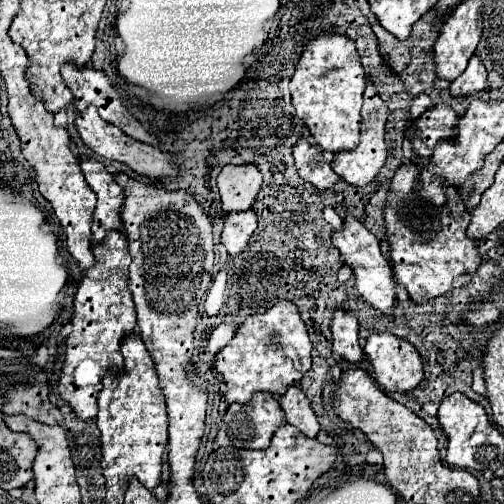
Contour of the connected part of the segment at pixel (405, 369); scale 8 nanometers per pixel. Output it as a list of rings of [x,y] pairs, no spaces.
[[[369,334],[363,352],[373,364],[377,382],[389,392],[407,392],[423,380],[423,364],[415,346],[399,336]]]

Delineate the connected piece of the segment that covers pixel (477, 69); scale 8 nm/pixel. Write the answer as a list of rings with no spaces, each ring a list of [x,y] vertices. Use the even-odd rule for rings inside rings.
[[[473,54],[467,70],[457,80],[451,82],[451,94],[453,96],[469,96],[473,92],[485,90],[485,86],[487,86],[487,70],[485,70],[481,58],[477,54]]]

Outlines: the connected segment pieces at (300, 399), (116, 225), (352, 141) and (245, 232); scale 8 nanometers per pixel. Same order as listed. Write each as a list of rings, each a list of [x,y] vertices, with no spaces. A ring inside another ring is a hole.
[[[289,386],[279,402],[281,402],[281,408],[283,408],[289,424],[299,428],[305,436],[311,436],[311,438],[317,436],[317,432],[319,432],[317,416],[313,414],[309,400],[299,386]]]
[[[81,160],[81,170],[85,174],[85,180],[87,184],[93,188],[93,192],[97,194],[97,208],[95,208],[95,214],[93,214],[93,242],[103,242],[107,232],[109,230],[121,230],[121,208],[123,208],[123,202],[125,202],[125,194],[123,194],[123,188],[115,182],[115,176],[107,172],[107,168],[97,162],[97,160]]]
[[[321,34],[313,38],[297,62],[289,88],[297,118],[303,120],[325,152],[337,154],[353,150],[359,144],[365,72],[357,48],[349,38],[337,34]]]
[[[253,210],[247,212],[235,212],[235,214],[227,214],[225,216],[225,226],[223,226],[223,236],[221,236],[221,244],[225,246],[229,256],[239,256],[247,244],[251,234],[257,228],[257,218]]]

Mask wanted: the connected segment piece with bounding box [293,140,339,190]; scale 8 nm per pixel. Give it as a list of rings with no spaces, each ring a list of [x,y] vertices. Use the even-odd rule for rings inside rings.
[[[299,140],[293,146],[293,158],[295,158],[295,166],[299,170],[299,176],[305,182],[313,184],[317,190],[327,190],[339,180],[339,176],[331,168],[331,164],[323,158],[321,150],[311,146],[307,140]]]

